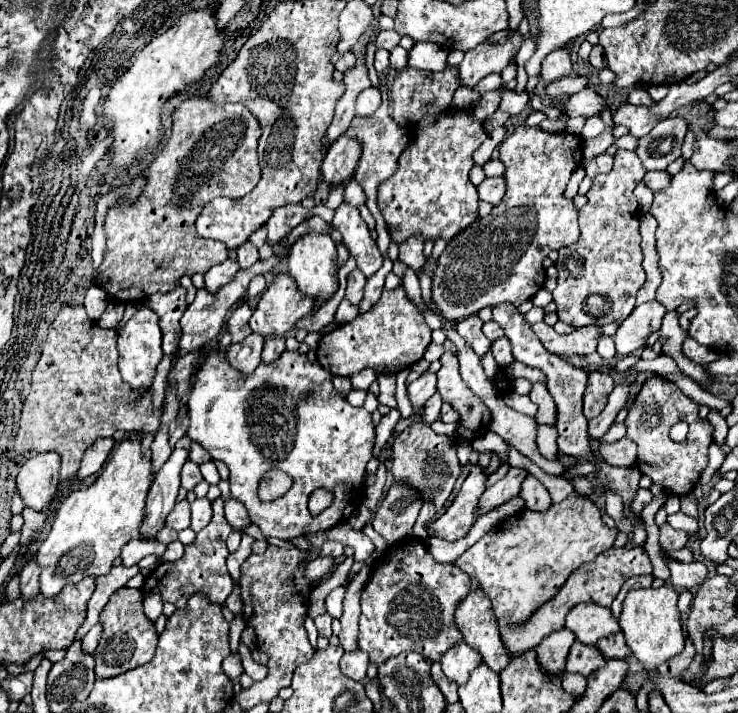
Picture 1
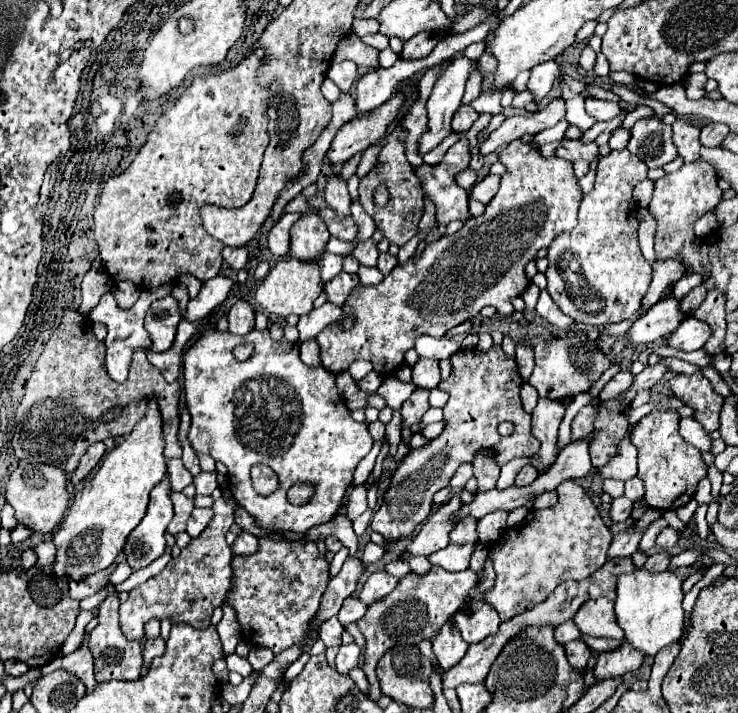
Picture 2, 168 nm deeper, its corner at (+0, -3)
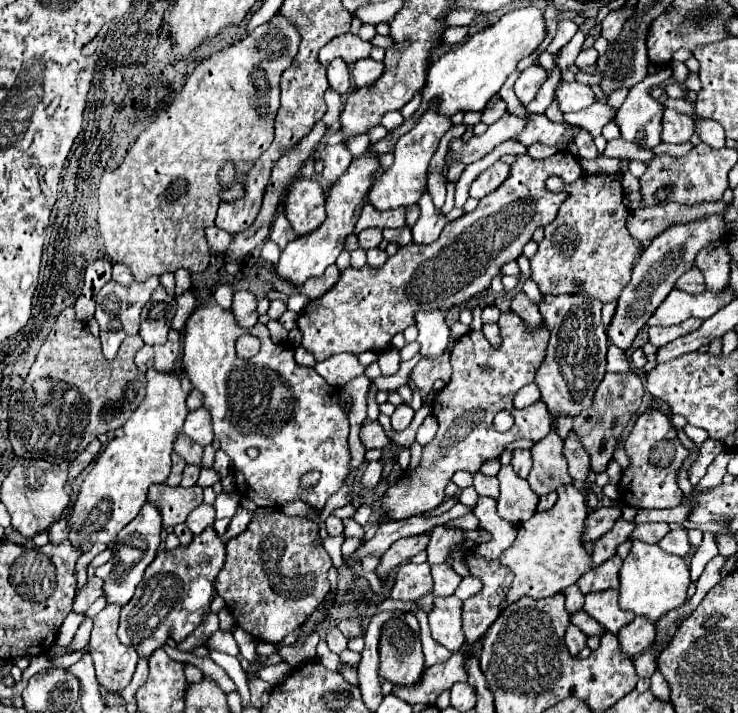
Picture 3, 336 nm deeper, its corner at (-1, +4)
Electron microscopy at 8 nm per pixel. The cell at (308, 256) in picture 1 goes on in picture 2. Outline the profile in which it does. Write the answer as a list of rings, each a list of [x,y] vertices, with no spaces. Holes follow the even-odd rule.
[[[307,210],[291,228],[291,256],[311,260],[325,252],[327,240],[331,238],[323,218],[317,210]]]

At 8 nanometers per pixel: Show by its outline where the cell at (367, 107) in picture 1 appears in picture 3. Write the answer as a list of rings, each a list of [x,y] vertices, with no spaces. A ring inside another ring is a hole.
[[[368,57],[368,59],[360,59],[354,63],[352,79],[354,79],[356,87],[364,87],[364,85],[372,85],[372,81],[380,79],[380,73],[384,73],[384,63]]]

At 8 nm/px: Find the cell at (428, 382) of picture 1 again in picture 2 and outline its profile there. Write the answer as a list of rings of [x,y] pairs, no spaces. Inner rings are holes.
[[[419,356],[419,360],[413,366],[413,384],[417,388],[433,390],[433,388],[437,388],[439,382],[441,382],[441,378],[439,378],[439,360]]]

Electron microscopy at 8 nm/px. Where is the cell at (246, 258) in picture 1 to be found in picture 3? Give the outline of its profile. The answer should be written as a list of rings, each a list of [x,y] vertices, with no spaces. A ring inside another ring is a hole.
[[[208,227],[206,229],[206,239],[208,239],[210,247],[214,251],[218,251],[218,253],[224,253],[228,249],[228,245],[232,243],[232,235],[222,231],[222,229],[218,229],[218,227]]]

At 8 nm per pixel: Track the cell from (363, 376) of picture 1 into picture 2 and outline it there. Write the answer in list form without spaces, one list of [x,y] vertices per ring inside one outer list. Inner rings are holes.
[[[355,360],[351,366],[349,366],[349,374],[355,378],[355,380],[361,380],[367,372],[373,370],[373,364],[367,362],[367,360]]]

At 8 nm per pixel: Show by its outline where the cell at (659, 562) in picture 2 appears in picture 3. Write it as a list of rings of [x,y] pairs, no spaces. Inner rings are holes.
[[[686,529],[670,531],[664,539],[660,539],[658,545],[660,545],[660,549],[664,549],[666,553],[680,555],[680,557],[684,557],[684,555],[690,551],[690,543],[688,543],[688,533],[686,533]]]

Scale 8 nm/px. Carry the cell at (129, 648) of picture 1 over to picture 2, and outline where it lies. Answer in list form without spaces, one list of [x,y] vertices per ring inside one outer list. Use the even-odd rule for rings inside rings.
[[[109,594],[99,606],[99,624],[89,634],[89,650],[93,654],[95,664],[95,680],[109,682],[109,680],[137,680],[143,662],[143,646],[135,642],[127,642],[121,628],[119,628],[119,598],[117,594]]]

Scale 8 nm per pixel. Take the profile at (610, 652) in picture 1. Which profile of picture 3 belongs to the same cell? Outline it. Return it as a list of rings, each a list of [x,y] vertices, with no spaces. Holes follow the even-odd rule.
[[[584,611],[574,613],[574,615],[570,617],[570,621],[572,621],[580,631],[584,631],[588,637],[592,637],[592,635],[602,637],[602,635],[606,633],[606,629],[604,629],[604,627],[600,627],[600,623],[598,623],[598,621],[594,621],[592,617],[588,617]]]

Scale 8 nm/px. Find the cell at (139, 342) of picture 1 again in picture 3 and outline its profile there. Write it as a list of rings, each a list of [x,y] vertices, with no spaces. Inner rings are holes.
[[[150,277],[148,281],[132,283],[130,287],[110,281],[100,289],[98,299],[96,299],[96,319],[100,325],[102,353],[108,361],[116,359],[118,349],[128,335],[136,335],[140,331],[140,311],[146,305],[146,301],[150,299],[152,291],[158,287],[160,287],[160,277]]]

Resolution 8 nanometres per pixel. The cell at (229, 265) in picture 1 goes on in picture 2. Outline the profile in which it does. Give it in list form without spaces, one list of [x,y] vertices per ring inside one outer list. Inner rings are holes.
[[[215,276],[207,282],[203,282],[201,292],[197,294],[197,298],[189,300],[183,318],[189,322],[197,322],[203,320],[207,314],[211,314],[217,306],[221,306],[221,302],[229,296],[233,288],[233,280],[225,278],[225,276]]]

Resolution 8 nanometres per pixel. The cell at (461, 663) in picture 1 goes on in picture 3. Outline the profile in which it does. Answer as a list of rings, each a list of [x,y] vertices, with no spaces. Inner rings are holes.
[[[458,597],[436,599],[434,609],[428,615],[432,637],[446,647],[448,651],[456,653],[464,647],[464,631],[462,631],[462,601]]]

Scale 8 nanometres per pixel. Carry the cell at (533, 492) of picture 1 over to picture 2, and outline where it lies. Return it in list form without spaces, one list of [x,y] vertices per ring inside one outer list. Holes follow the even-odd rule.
[[[523,466],[521,468],[521,472],[517,474],[517,480],[515,480],[515,484],[517,486],[527,486],[527,484],[531,484],[535,478],[537,478],[537,470],[535,468],[531,468],[531,466]]]

